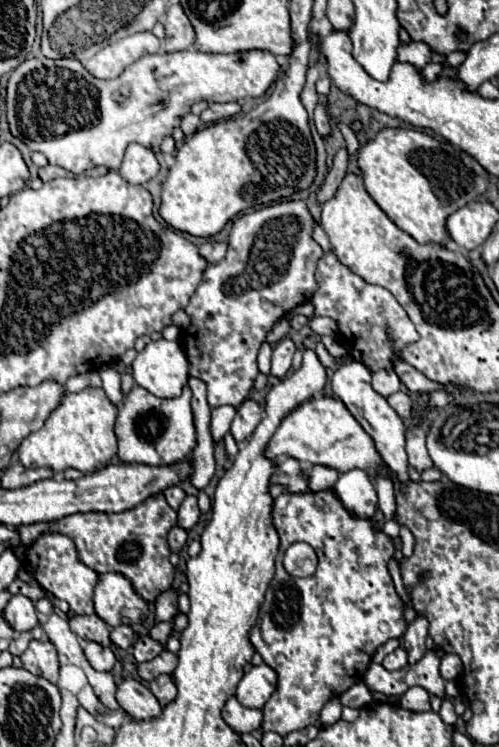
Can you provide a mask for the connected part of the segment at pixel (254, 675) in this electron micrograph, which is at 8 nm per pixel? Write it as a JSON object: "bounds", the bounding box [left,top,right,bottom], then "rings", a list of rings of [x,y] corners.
{"bounds":[236,664,278,708],"rings":[[[260,664],[254,666],[238,684],[236,698],[246,708],[262,708],[268,698],[276,692],[278,686],[278,674],[268,666]]]}

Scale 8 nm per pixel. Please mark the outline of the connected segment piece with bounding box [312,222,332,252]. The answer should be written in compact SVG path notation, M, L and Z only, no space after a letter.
M314 222L314 226L312 226L312 238L328 252L328 250L332 250L332 244L328 242L328 236L326 236L326 232L322 230L322 226L318 224L318 222Z

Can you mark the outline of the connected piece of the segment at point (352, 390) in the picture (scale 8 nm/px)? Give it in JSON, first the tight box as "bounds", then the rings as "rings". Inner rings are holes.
{"bounds":[332,362,410,484],"rings":[[[362,362],[342,364],[334,372],[334,376],[332,376],[332,390],[346,404],[346,408],[358,420],[358,424],[368,432],[368,436],[374,440],[378,454],[382,456],[382,460],[386,462],[390,472],[394,472],[396,482],[406,484],[406,482],[410,482],[410,476],[408,476],[408,458],[406,458],[406,438],[404,438],[406,426],[404,426],[402,418],[390,408],[386,398],[372,390],[370,380],[372,380],[372,374],[370,374],[370,370]]]}

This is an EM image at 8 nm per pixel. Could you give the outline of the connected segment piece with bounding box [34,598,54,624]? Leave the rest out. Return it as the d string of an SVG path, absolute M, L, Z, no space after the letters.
M48 598L38 600L34 606L36 606L36 610L38 610L38 616L40 616L40 622L42 622L42 624L44 624L44 622L46 622L46 618L54 612L54 604L52 604Z

